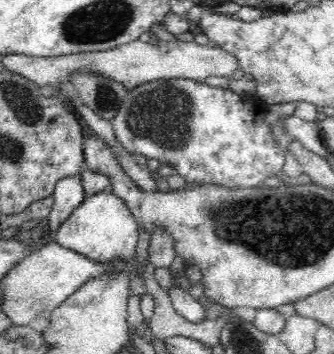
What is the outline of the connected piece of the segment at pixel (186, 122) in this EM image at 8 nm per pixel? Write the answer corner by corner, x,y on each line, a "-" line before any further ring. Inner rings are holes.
172,79
143,84
128,92
112,125
119,144
147,159
156,159
177,170
188,185
207,183
227,188
257,187
265,179
279,176
285,164
285,151
280,148
267,124
266,104
255,96
235,94
231,89
212,88
190,79

